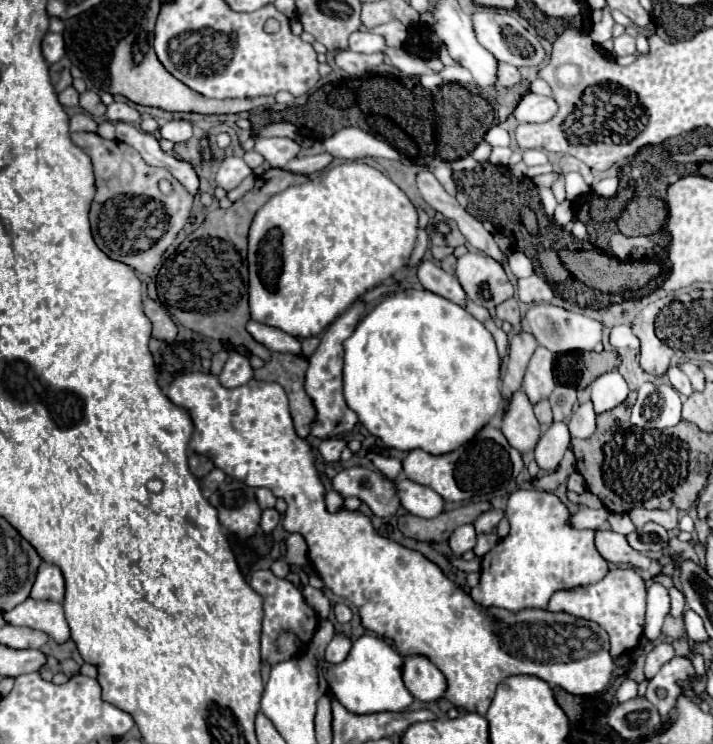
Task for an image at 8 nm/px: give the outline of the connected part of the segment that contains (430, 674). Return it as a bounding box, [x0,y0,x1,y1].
[403,655,447,703]

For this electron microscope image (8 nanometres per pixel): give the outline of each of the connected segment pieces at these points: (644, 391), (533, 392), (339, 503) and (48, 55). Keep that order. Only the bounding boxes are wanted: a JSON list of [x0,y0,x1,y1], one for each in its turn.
[[631,381,681,429],[521,347,555,403],[325,491,343,513],[41,33,65,63]]

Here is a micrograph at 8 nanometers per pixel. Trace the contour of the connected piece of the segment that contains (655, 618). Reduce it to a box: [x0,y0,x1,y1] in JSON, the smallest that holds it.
[645,583,669,639]

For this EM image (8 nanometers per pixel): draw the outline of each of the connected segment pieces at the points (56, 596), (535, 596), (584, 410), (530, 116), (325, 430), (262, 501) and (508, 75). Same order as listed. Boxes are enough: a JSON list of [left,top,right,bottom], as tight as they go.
[[31,563,65,603],[471,489,607,613],[569,401,597,439],[515,93,557,123],[305,301,363,439],[255,489,275,509],[499,63,521,87]]

